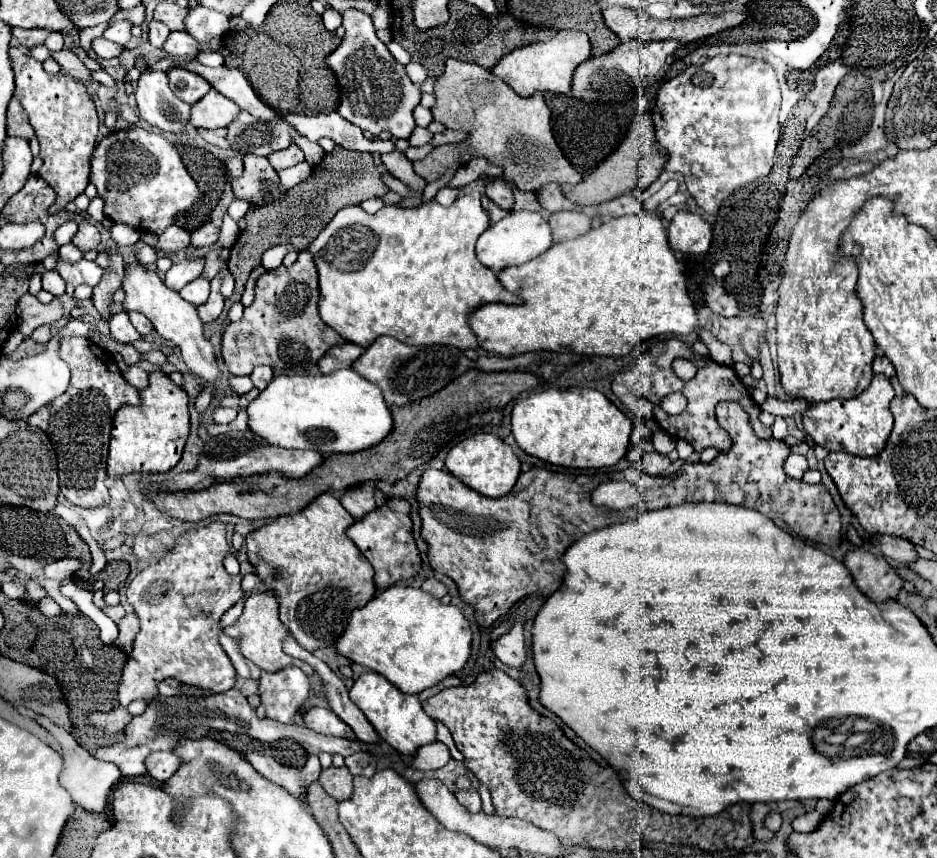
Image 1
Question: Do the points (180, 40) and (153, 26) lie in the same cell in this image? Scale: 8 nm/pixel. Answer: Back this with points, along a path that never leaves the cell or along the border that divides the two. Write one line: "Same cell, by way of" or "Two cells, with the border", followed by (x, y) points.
Two cells, with the border (161, 48), (171, 32)

